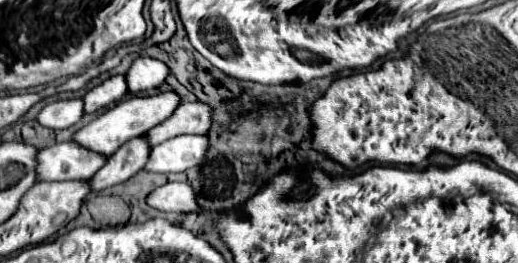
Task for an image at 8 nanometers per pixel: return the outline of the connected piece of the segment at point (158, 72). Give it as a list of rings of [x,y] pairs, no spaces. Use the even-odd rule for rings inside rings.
[[[138,58],[138,60],[134,60],[134,64],[130,66],[130,70],[126,74],[128,90],[132,94],[140,94],[146,90],[160,88],[168,74],[170,74],[170,70],[164,62],[160,62],[156,58]]]

